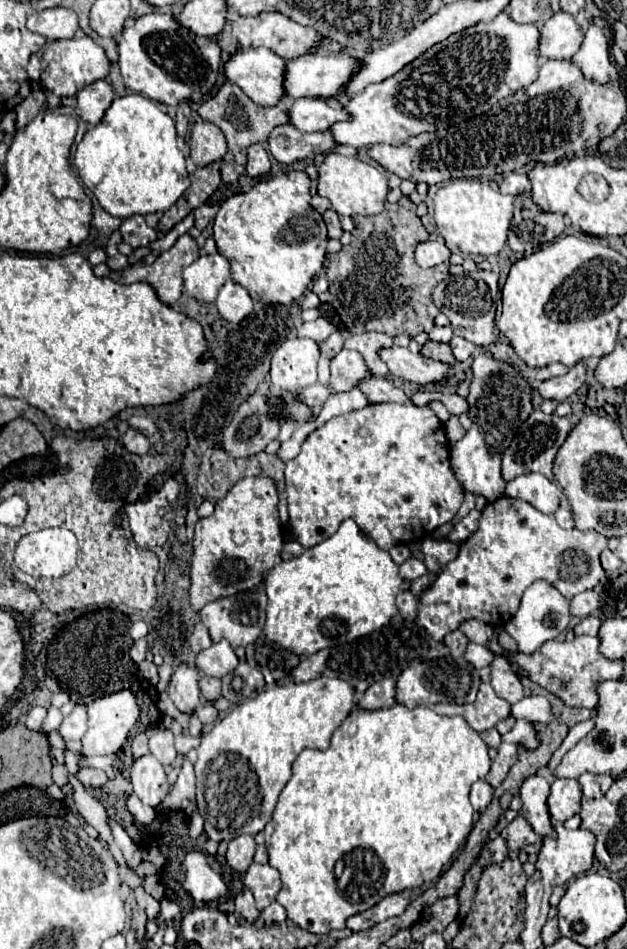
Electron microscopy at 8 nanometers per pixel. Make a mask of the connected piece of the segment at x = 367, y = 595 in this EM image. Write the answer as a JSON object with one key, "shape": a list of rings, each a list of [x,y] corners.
{"shape":[[[345,520],[327,540],[305,550],[299,558],[285,560],[267,572],[265,592],[269,602],[263,632],[267,640],[299,656],[309,656],[335,644],[353,642],[363,634],[379,630],[397,614],[395,596],[401,592],[401,584],[403,580],[399,576],[399,568],[391,560],[389,552],[381,550],[371,538],[367,538],[353,520]]]}

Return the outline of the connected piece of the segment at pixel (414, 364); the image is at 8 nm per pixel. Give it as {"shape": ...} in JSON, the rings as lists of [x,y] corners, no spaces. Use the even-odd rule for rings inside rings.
{"shape":[[[401,346],[383,350],[381,358],[387,362],[393,376],[419,386],[427,386],[427,384],[445,386],[451,370],[451,366],[443,362],[429,360],[421,354],[413,354],[409,348],[401,348]]]}

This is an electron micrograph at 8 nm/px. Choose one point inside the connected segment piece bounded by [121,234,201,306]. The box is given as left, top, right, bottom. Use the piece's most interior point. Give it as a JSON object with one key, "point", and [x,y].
{"point":[164,274]}

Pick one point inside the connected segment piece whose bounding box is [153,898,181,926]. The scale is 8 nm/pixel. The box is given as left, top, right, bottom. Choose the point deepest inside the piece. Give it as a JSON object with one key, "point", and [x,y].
{"point":[169,910]}

